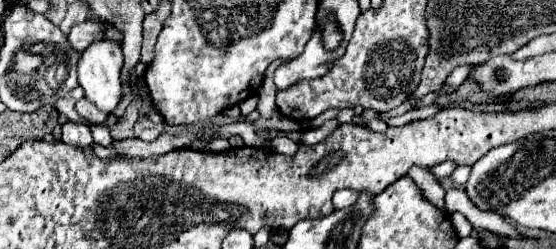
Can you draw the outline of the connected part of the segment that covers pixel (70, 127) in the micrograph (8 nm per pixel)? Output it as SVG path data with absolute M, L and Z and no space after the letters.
M66 122L62 126L62 142L70 144L70 146L84 148L89 146L90 140L89 126L84 124L76 124L76 122Z

